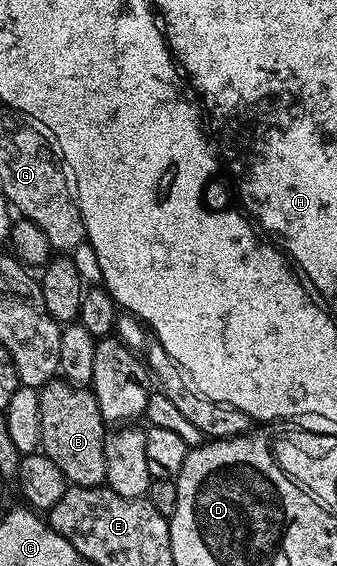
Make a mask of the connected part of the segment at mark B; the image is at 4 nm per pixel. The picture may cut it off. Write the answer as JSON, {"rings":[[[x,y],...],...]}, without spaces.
{"rings":[[[53,378],[39,388],[40,439],[39,446],[65,477],[69,484],[94,487],[105,482],[104,441],[106,424],[100,418],[96,397],[91,390],[75,386],[63,378]]]}

